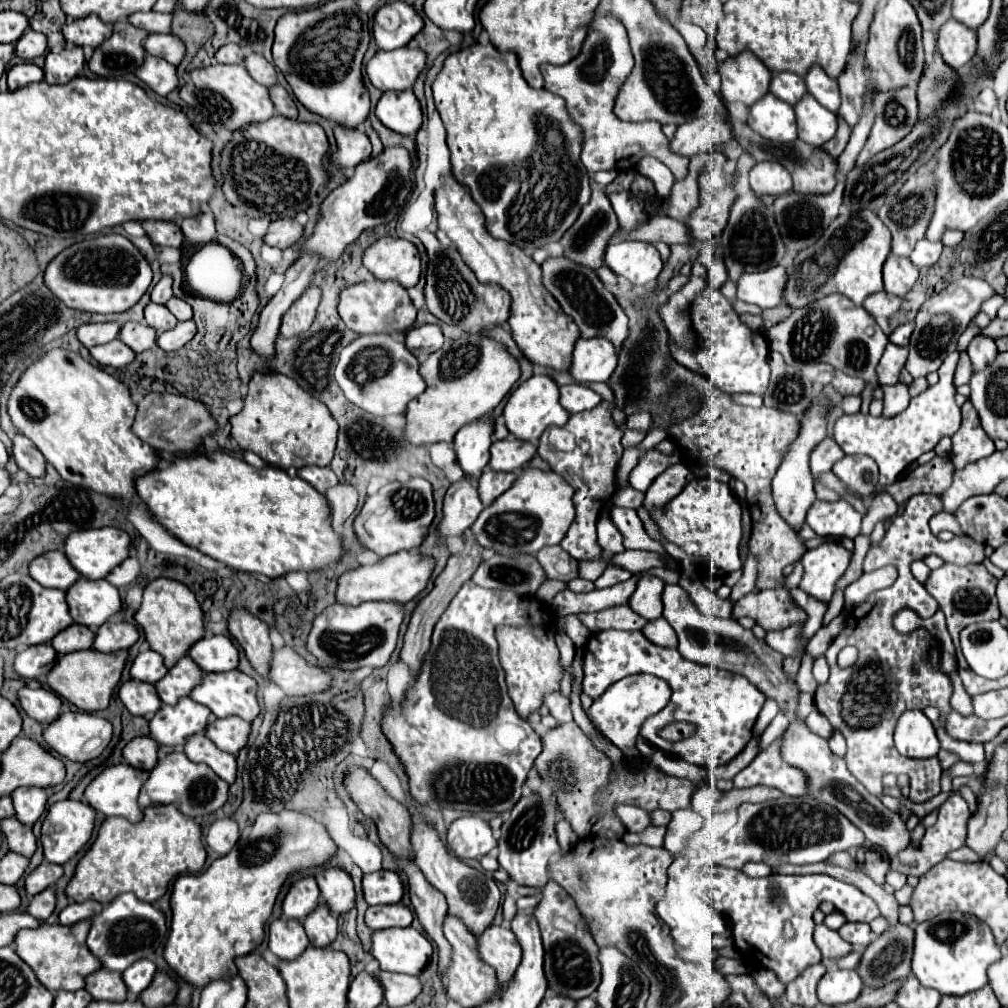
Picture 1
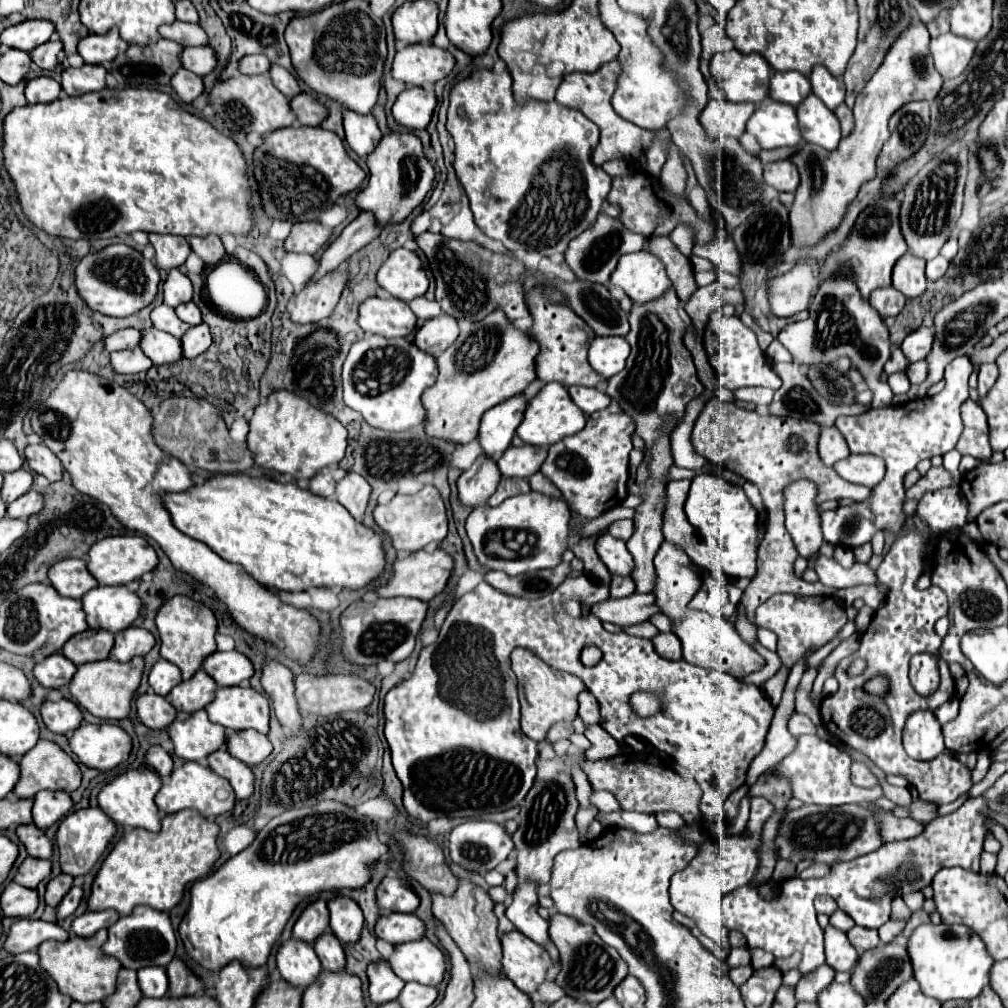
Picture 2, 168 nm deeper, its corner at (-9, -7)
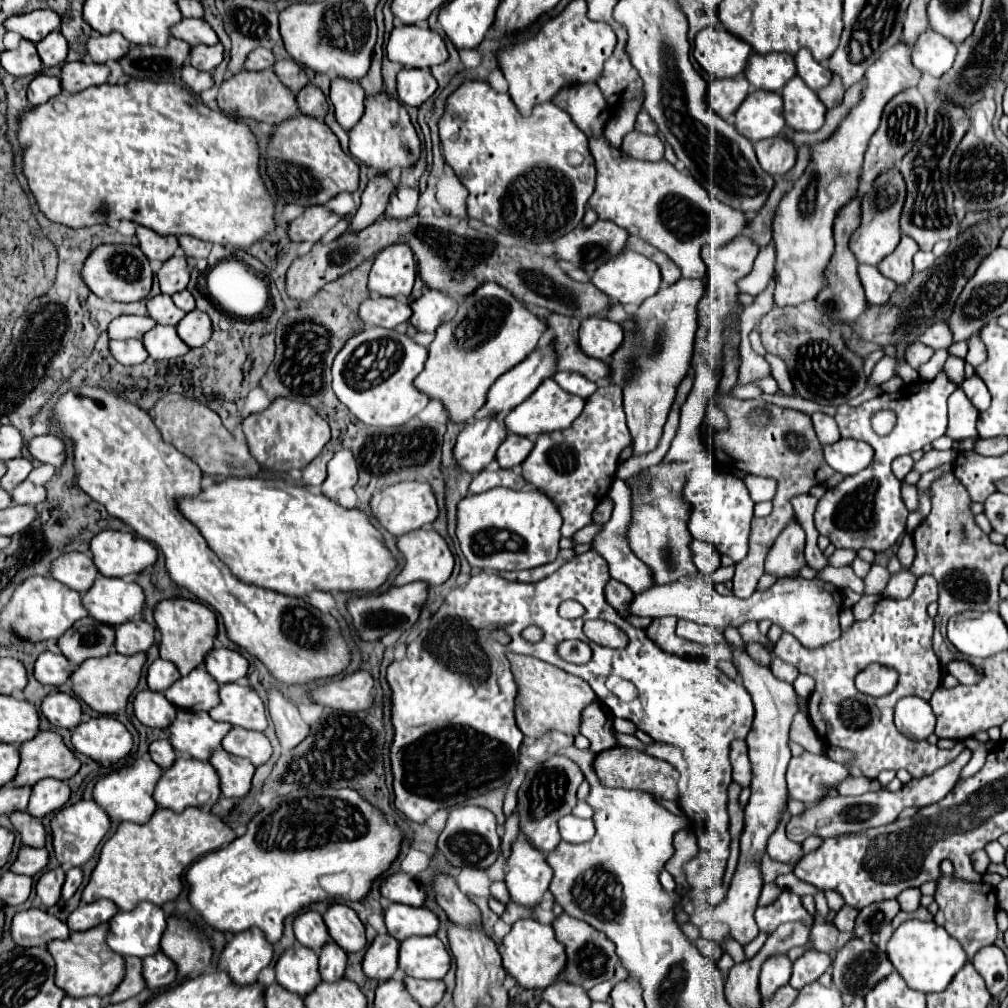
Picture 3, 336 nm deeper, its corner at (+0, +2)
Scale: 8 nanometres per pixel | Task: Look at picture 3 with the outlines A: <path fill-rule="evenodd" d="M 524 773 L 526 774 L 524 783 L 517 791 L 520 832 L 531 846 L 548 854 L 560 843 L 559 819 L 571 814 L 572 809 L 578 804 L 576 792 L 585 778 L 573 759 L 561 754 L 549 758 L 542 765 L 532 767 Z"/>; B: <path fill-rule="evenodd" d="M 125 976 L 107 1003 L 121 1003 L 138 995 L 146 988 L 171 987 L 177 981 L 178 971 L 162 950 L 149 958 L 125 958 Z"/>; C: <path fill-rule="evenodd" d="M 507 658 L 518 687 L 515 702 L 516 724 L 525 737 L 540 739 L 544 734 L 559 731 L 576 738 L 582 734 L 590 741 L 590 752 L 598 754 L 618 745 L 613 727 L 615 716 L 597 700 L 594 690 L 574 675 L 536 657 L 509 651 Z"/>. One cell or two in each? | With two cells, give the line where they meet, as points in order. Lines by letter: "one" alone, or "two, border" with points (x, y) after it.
A: one
B: two, border (143, 959), (142, 978), (147, 987)
C: two, border (596, 700), (592, 701), (581, 712), (580, 733)

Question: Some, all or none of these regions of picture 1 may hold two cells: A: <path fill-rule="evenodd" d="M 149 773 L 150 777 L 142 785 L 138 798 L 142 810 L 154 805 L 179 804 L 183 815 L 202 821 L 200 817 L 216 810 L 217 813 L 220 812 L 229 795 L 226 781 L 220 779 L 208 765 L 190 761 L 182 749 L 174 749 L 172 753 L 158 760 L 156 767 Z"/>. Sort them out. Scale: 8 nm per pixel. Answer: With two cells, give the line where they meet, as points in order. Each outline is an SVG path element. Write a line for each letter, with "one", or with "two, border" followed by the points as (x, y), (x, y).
A: one

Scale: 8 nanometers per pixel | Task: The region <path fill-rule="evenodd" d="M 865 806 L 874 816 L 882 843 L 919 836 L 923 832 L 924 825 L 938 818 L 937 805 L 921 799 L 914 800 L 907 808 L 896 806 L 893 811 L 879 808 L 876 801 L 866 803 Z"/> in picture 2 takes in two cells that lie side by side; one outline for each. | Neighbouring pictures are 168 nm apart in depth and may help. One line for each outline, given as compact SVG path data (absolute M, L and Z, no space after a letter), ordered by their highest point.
M916 799L911 803L911 806L902 808L896 806L893 809L893 814L897 817L908 817L921 822L921 824L927 825L931 820L938 818L937 805L927 803L924 800Z
M876 801L866 803L865 806L874 816L882 843L911 839L923 832L924 824L921 822L908 817L897 817L892 811L879 808Z

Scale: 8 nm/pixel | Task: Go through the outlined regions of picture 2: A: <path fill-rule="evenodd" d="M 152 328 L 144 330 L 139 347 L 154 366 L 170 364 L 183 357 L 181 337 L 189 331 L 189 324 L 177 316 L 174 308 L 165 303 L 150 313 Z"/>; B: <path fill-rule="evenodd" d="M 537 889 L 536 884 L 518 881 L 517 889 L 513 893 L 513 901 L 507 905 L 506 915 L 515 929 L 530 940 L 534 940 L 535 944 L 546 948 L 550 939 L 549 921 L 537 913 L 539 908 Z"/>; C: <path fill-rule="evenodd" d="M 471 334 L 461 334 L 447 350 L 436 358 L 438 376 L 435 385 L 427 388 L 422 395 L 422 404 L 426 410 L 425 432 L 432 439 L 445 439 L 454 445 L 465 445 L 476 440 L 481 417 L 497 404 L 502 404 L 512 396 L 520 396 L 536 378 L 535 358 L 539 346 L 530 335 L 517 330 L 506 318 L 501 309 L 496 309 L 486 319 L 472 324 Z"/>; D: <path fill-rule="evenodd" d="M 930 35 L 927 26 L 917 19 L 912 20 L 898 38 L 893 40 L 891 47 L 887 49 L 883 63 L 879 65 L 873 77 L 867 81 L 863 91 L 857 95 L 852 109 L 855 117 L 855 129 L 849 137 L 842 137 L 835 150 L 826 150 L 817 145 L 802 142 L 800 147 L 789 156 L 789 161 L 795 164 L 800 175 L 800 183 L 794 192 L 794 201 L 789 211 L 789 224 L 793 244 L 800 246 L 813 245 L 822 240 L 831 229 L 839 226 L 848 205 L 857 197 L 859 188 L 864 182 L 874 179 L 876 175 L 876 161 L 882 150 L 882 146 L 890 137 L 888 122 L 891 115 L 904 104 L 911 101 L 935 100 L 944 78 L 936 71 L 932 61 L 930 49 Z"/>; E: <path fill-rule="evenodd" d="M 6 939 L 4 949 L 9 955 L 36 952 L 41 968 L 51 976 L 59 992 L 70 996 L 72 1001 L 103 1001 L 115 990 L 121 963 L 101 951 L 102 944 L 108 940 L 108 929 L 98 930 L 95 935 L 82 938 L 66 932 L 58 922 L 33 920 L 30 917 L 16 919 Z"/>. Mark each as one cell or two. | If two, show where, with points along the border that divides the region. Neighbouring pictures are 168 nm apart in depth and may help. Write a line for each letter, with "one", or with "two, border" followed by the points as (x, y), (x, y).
A: two, border (152, 327), (154, 326), (166, 331), (180, 339)
B: one
C: one
D: one
E: two, border (71, 934), (64, 940), (45, 939), (36, 948), (36, 951)

